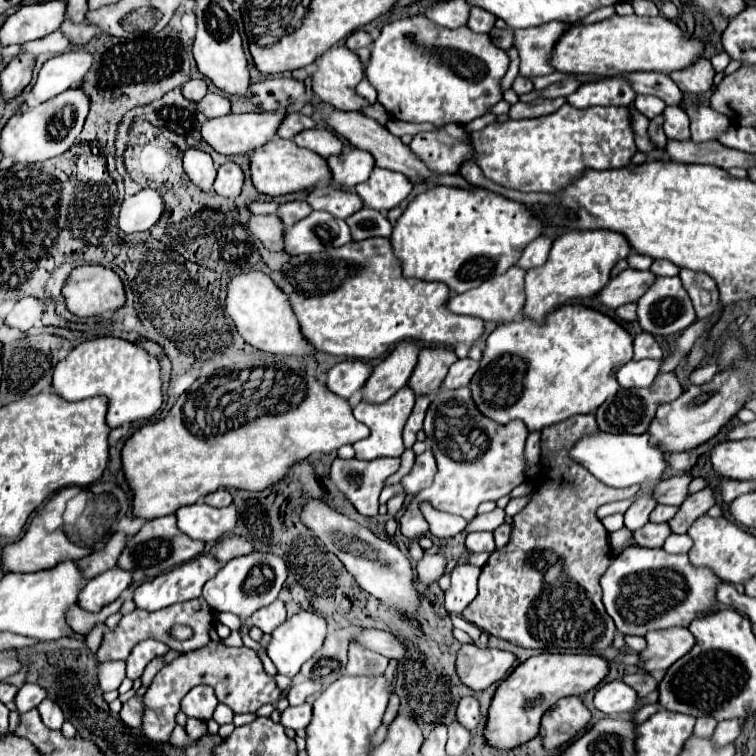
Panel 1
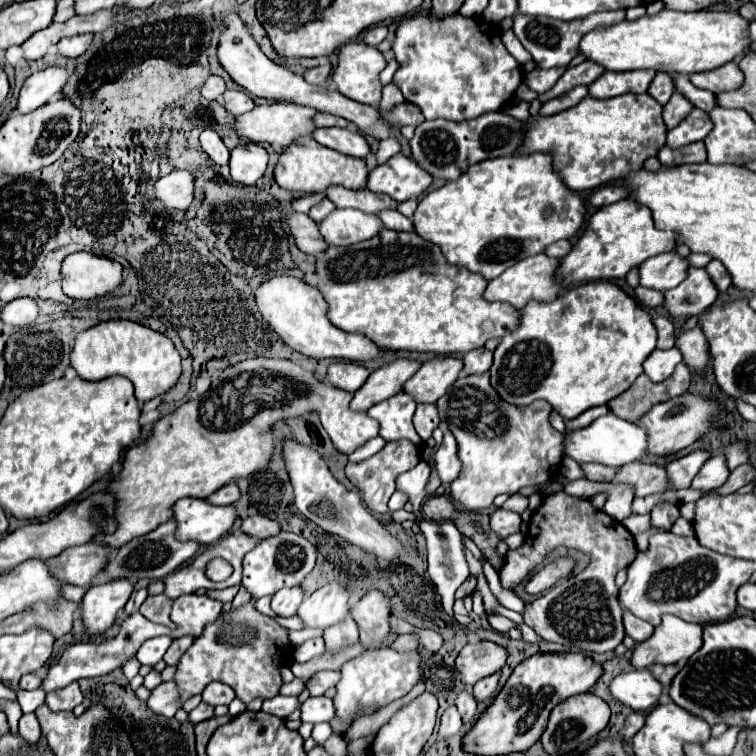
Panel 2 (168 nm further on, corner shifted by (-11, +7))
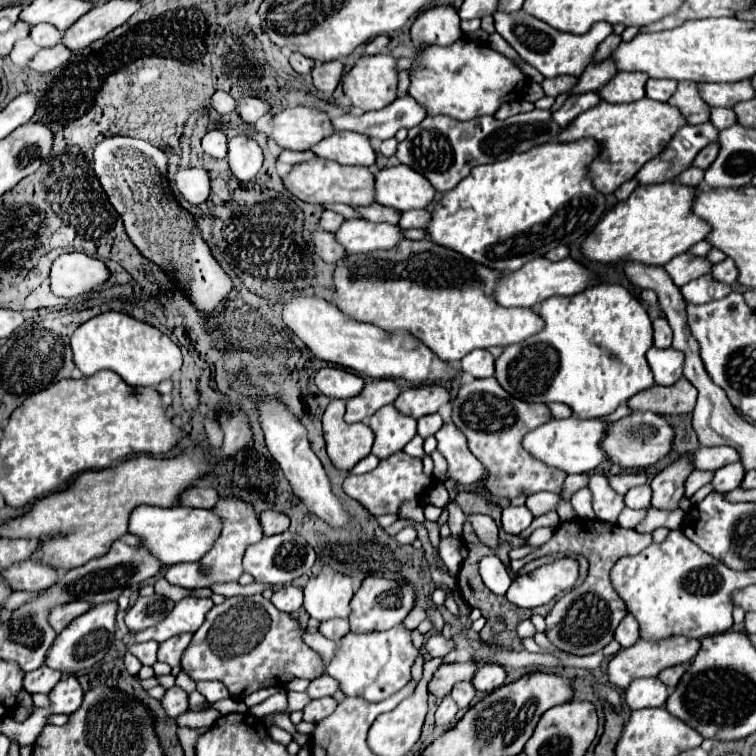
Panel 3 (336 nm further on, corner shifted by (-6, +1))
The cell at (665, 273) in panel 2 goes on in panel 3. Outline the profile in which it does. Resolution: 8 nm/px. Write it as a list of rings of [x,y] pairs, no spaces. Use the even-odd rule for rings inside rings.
[[[689,252],[685,254],[679,254],[675,258],[671,258],[665,266],[667,274],[671,276],[671,280],[675,282],[675,286],[685,286],[687,282],[711,272],[711,264],[707,258],[697,258],[697,256],[691,256]]]

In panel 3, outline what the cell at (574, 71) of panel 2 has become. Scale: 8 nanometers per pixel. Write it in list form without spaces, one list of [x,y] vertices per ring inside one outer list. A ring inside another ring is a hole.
[[[605,60],[601,64],[589,64],[585,68],[585,72],[577,78],[577,84],[569,90],[569,94],[573,94],[573,92],[577,92],[577,94],[595,92],[601,86],[605,86],[605,82],[611,80],[611,76],[615,72],[617,72],[617,68],[615,68],[615,64],[611,60]]]

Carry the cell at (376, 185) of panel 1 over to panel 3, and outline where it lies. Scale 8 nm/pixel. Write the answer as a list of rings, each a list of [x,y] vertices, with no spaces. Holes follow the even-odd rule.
[[[397,164],[375,174],[375,202],[399,212],[425,208],[435,196],[433,186],[419,172]]]

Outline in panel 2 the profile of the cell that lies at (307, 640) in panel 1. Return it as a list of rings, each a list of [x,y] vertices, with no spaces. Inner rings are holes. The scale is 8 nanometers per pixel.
[[[330,582],[318,588],[306,602],[302,602],[298,614],[308,628],[328,628],[348,614],[350,592],[338,582]]]

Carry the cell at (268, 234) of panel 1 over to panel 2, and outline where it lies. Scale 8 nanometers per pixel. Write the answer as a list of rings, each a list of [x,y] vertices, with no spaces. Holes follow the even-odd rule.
[[[288,214],[286,216],[286,224],[290,228],[290,234],[294,236],[296,240],[296,246],[306,252],[306,254],[320,254],[320,252],[326,252],[328,244],[324,242],[320,230],[318,230],[318,224],[308,216],[308,214]]]

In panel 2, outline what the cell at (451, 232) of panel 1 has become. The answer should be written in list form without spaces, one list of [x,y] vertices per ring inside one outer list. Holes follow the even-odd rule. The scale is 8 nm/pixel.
[[[532,152],[472,164],[472,168],[468,168],[460,180],[446,182],[442,188],[432,190],[420,200],[412,218],[414,228],[424,240],[438,244],[448,262],[492,280],[512,264],[544,252],[550,244],[570,240],[582,228],[586,214],[584,198],[562,182],[560,174],[554,172],[552,162],[550,152]]]

